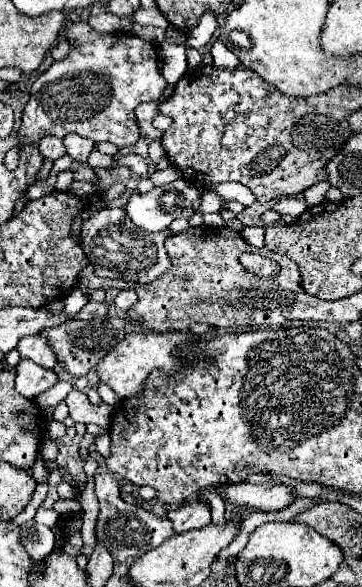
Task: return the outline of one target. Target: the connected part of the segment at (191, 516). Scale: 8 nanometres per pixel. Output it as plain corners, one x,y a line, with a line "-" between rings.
193,501
191,505
183,505
175,511
169,511
167,517
171,519
175,533
185,533
191,529
205,527
211,521
211,511
205,503

